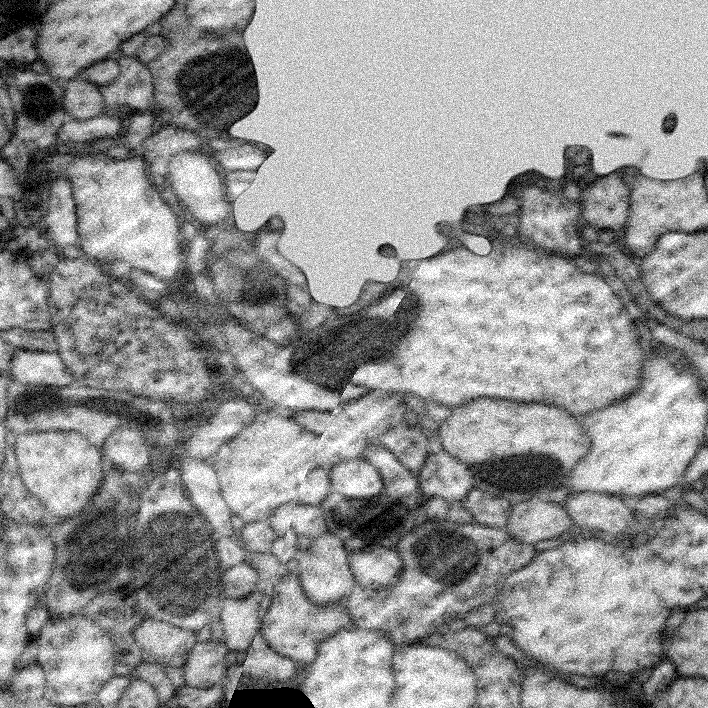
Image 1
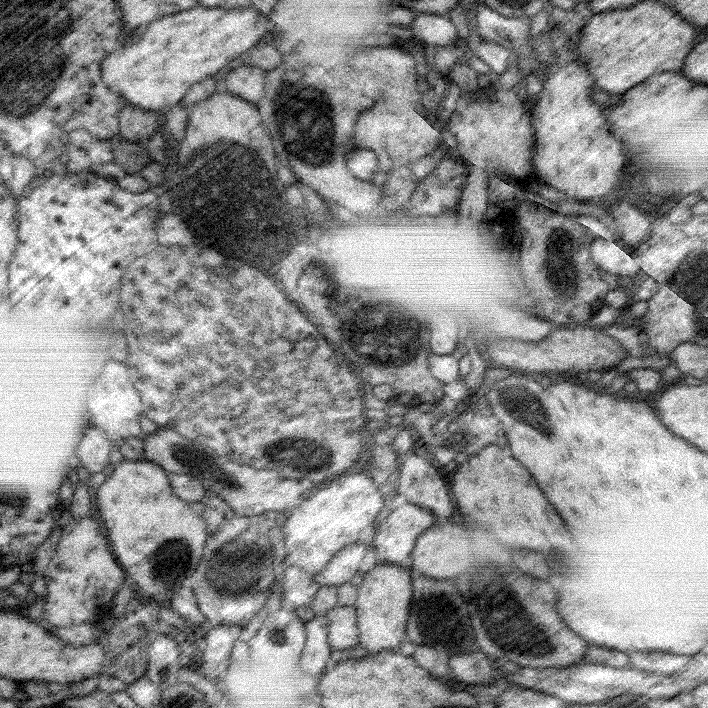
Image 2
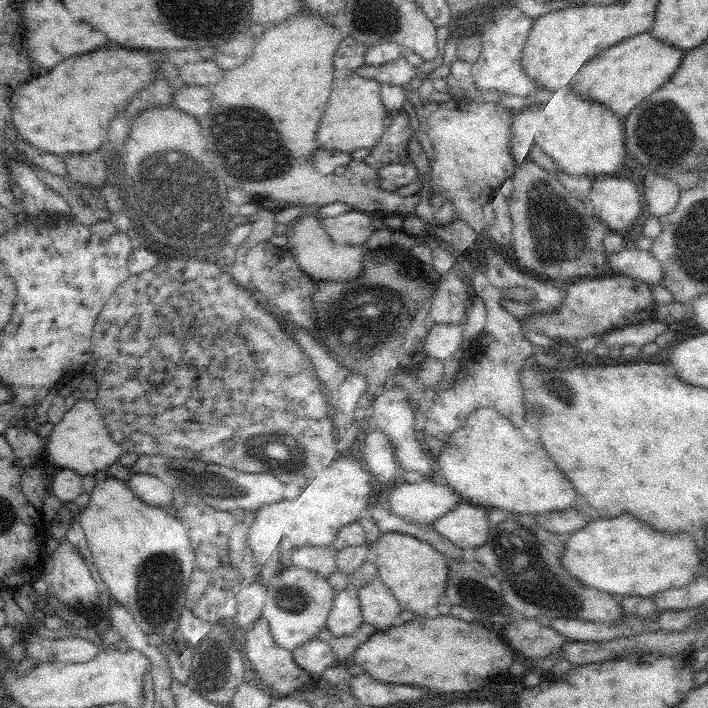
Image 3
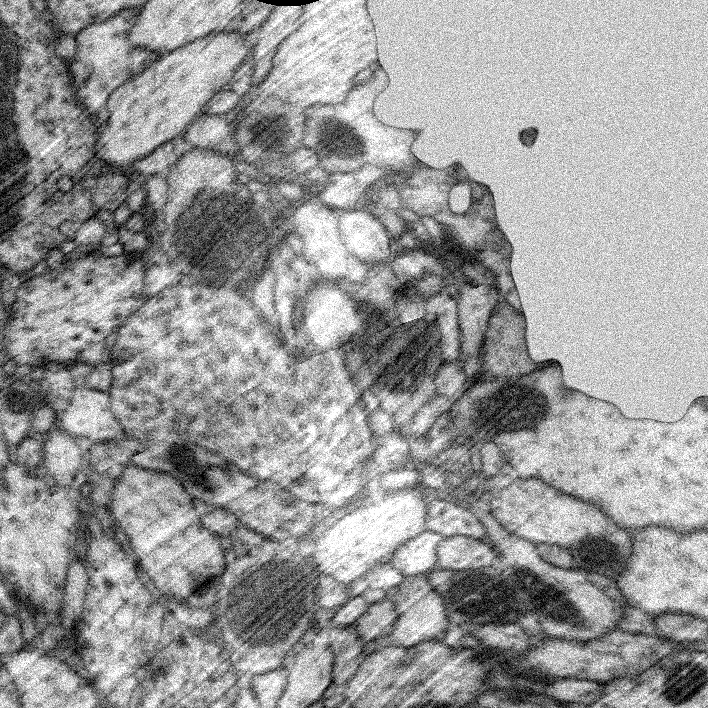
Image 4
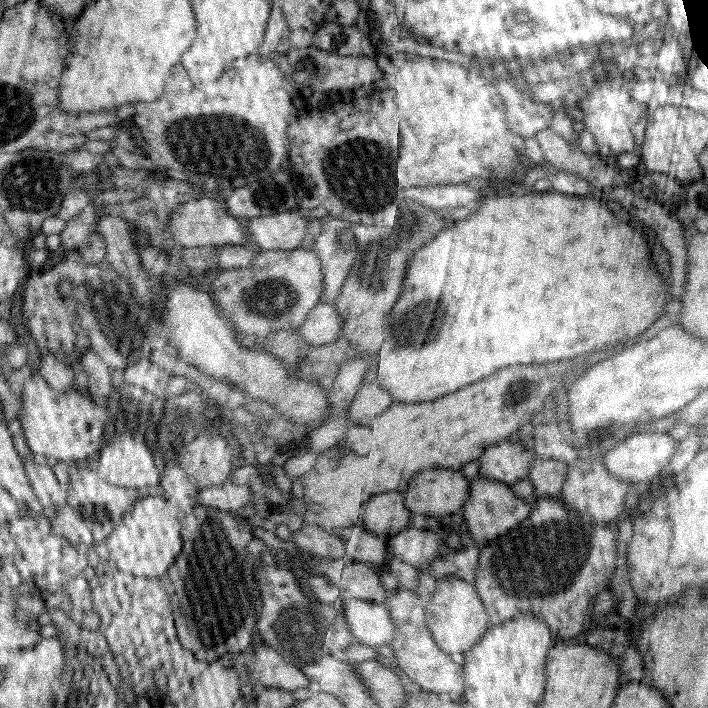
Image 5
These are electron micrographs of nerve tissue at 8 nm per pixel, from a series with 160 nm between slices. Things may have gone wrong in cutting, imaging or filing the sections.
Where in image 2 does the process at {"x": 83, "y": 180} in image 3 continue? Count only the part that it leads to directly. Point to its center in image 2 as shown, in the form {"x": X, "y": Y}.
{"x": 134, "y": 124}

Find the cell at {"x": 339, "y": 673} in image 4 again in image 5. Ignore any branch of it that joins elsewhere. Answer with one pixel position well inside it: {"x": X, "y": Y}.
{"x": 368, "y": 619}

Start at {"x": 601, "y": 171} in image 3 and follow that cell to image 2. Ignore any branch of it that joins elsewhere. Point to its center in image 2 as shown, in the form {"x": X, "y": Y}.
{"x": 572, "y": 149}

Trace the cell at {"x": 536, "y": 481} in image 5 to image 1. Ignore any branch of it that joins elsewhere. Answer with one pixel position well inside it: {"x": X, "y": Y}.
{"x": 493, "y": 511}

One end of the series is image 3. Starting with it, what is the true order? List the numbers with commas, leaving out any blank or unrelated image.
3, 2, 4, 1, 5

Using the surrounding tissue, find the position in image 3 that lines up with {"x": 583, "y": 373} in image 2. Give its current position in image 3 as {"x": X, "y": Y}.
{"x": 592, "y": 326}

